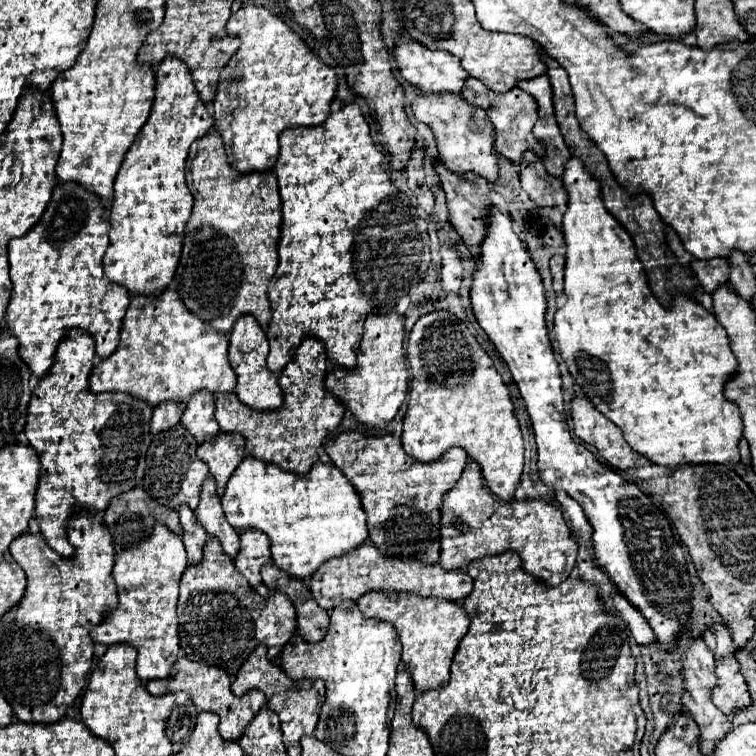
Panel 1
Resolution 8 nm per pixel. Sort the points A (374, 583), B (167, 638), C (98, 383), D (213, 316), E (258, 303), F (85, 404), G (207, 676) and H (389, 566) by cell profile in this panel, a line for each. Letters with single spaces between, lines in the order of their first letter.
A H
B
C
D E
F
G

